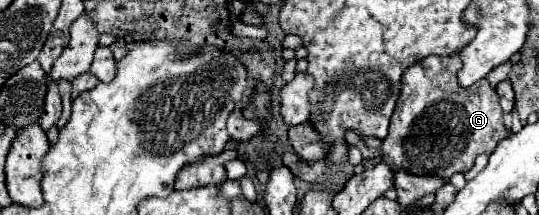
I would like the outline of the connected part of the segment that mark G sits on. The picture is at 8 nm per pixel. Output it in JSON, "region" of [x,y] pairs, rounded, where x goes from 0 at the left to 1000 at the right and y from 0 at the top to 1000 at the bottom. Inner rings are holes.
{"region":[[[800,256],[763,302],[748,349],[748,414],[725,544],[722,619],[707,656],[707,740],[733,805],[740,786],[766,814],[833,833],[844,805],[866,805],[881,767],[881,730],[911,712],[929,647],[944,628],[933,581],[926,451],[896,367],[896,395],[852,414],[848,330],[852,256]]]}

